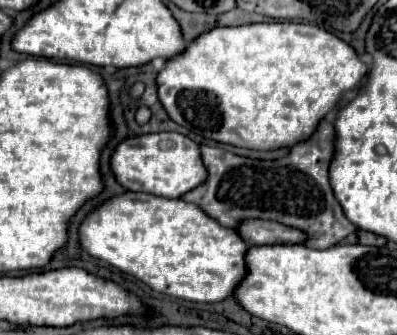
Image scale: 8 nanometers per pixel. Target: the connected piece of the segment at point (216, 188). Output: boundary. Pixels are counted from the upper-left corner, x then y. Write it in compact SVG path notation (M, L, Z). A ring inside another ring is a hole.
M329 118L319 124L317 132L309 140L293 146L291 152L281 160L251 160L209 146L201 146L201 154L209 170L209 178L205 184L187 192L183 198L201 206L223 226L235 228L239 222L249 218L275 220L305 230L309 234L307 246L311 248L329 248L357 230L349 222L347 232L347 218L329 184L329 166L335 156L335 128Z

